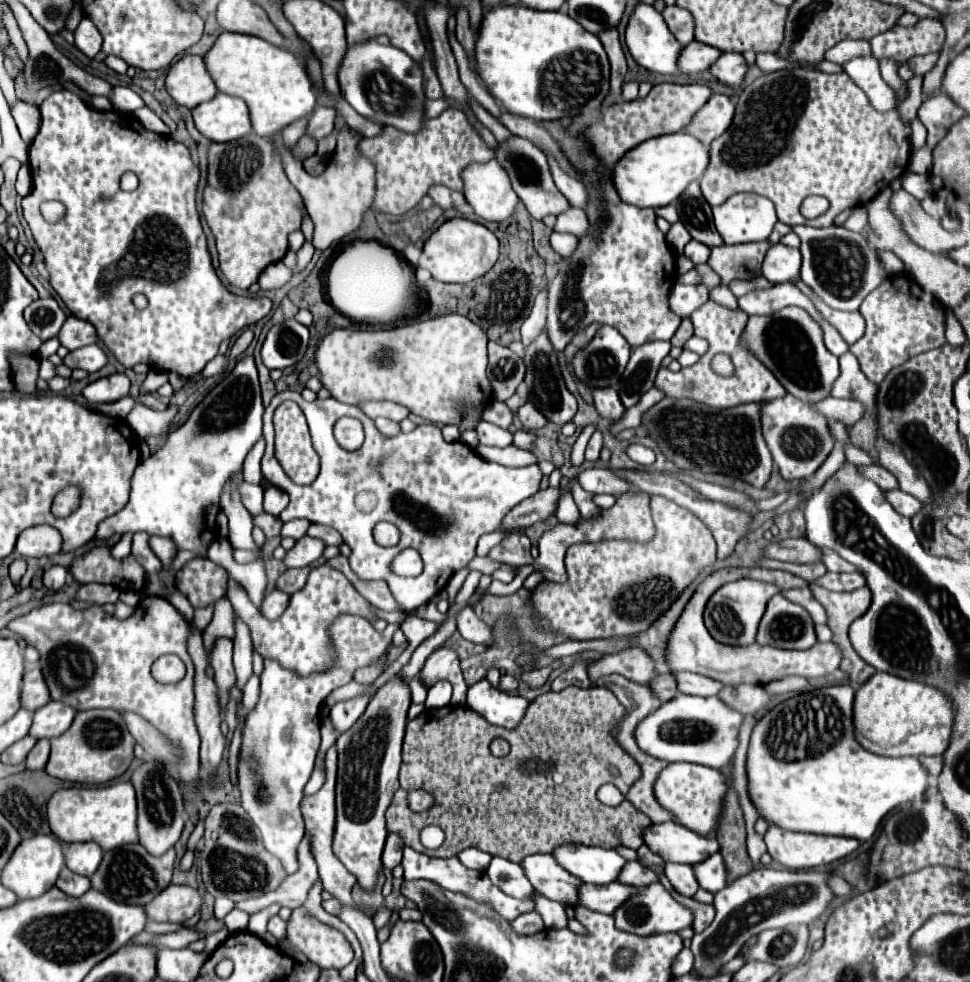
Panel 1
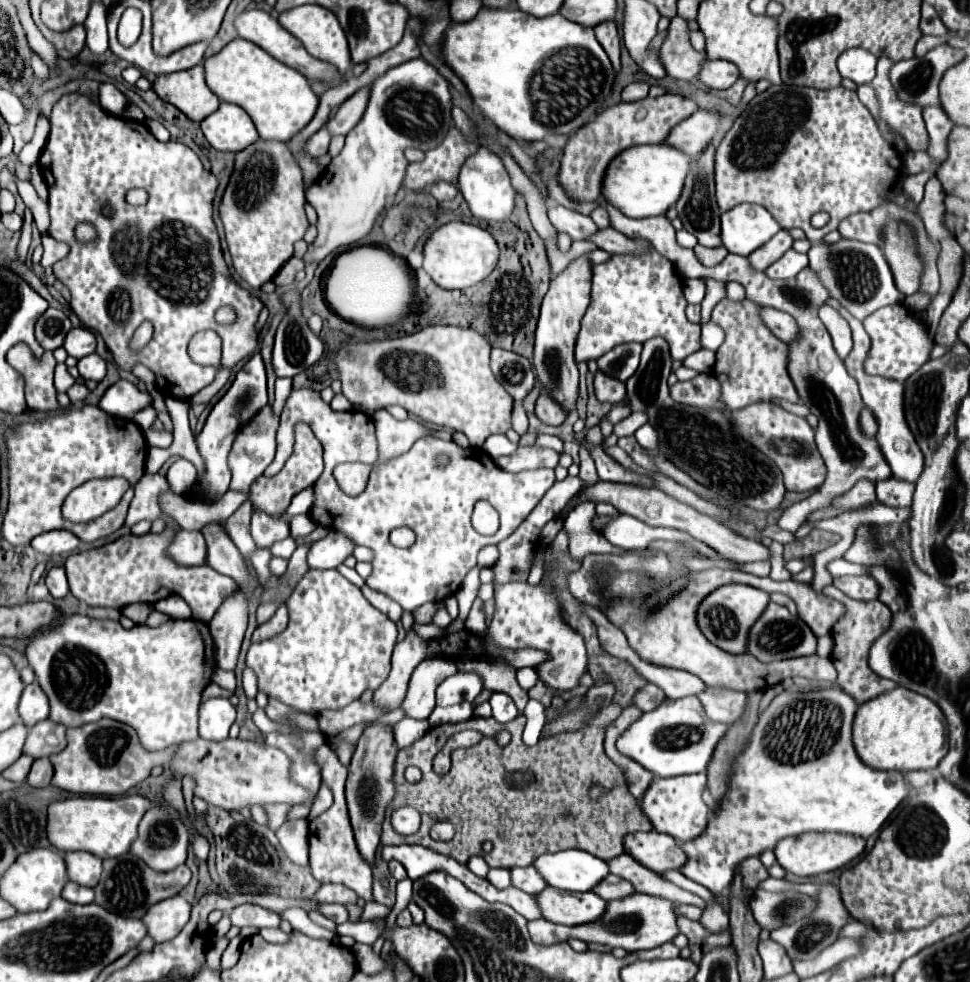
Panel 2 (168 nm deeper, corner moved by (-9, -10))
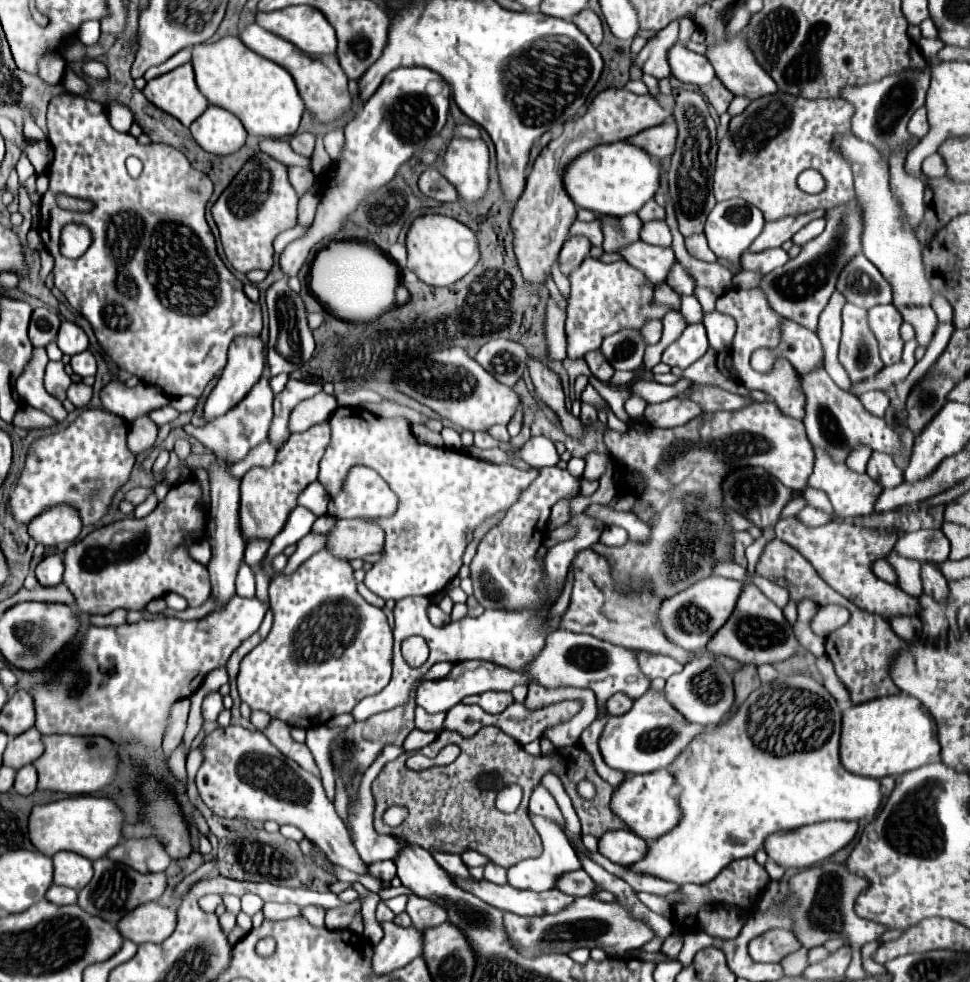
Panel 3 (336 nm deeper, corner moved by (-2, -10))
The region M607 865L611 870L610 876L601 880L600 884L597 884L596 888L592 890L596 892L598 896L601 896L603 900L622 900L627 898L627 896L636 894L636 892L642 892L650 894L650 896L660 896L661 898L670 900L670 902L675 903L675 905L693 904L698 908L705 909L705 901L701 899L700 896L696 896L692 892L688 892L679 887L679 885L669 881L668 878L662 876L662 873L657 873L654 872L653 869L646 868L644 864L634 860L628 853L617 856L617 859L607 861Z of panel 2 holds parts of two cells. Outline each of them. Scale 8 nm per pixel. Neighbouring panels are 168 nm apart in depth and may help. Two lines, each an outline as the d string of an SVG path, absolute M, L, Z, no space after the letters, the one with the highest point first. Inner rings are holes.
M628 853L617 856L617 859L607 861L611 874L621 876L631 882L636 892L650 894L650 896L660 896L675 905L693 904L698 908L705 909L705 901L692 892L679 887L662 876L662 873L654 872L653 869L646 868L644 864L634 860Z
M610 874L610 876L601 880L600 884L597 884L592 891L606 901L622 900L627 896L636 894L636 888L631 882L615 874Z

